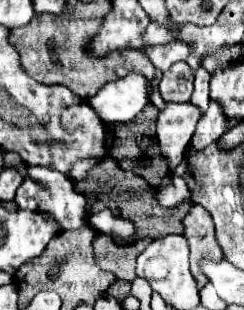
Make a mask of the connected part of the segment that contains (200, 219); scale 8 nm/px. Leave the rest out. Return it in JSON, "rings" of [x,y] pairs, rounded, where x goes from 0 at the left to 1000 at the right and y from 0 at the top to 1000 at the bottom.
{"rings":[[[791,665],[775,677],[775,690],[758,697],[750,723],[758,723],[750,755],[766,761],[775,800],[783,800],[791,890],[807,890],[807,923],[824,929],[848,903],[840,903],[840,890],[824,890],[824,877],[807,877],[807,839],[816,832],[873,832],[873,839],[914,832],[906,794],[889,787],[889,768],[881,768],[873,697],[857,684],[840,684],[832,665]]]}

